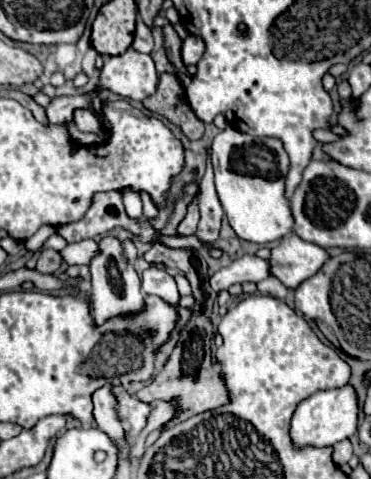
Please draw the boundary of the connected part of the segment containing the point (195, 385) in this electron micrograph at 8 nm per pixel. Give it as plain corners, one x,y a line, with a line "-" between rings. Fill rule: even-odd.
155,243
145,253
145,261
149,261
149,263
163,263
165,267
177,267
181,273
185,273
185,277
187,277
187,281
191,285
191,291
193,291
191,295
195,299
193,307
189,309
191,317
189,317
187,325
181,329
179,341
173,347
173,353
169,355
163,371
151,383
147,383
141,391
137,391
137,397
141,401
147,401
147,403
161,401
161,399
173,399
173,397
177,397
181,401
179,417
167,423
167,427
171,427
171,425
183,421
185,417
217,409
217,407
227,405
231,401
229,389
225,385
221,369
213,361
213,351
211,351
211,343
213,343
213,337
215,337
215,329
213,329
213,323
211,323
211,311
213,311
213,307
217,303
217,293
209,285
207,271
201,267
201,263
195,261
193,251
167,249
163,245

